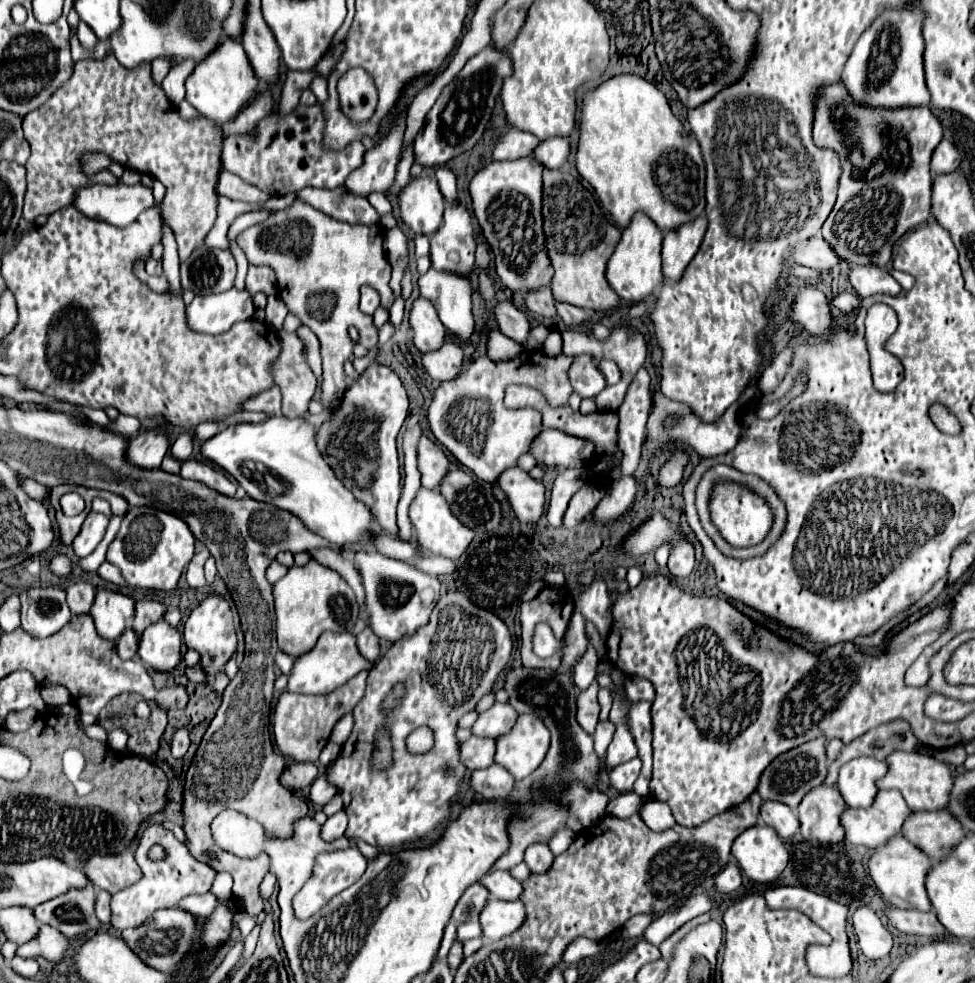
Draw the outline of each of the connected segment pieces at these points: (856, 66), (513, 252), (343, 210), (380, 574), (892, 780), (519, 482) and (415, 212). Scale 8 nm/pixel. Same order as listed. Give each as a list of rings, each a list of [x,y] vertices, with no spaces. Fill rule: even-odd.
[[[918,2],[912,4],[912,8],[908,4],[904,4],[902,8],[888,8],[884,10],[880,16],[874,18],[874,22],[864,30],[864,34],[860,36],[860,40],[856,42],[844,74],[842,74],[842,82],[846,84],[848,92],[852,94],[852,98],[856,102],[868,104],[868,106],[882,106],[882,108],[900,108],[900,106],[928,106],[930,104],[930,92],[926,88],[926,80],[924,80],[924,38],[922,38],[922,24],[924,24],[924,10]]]
[[[534,158],[490,162],[470,182],[474,214],[494,252],[496,272],[514,294],[548,288],[554,276],[542,230],[542,170],[542,164],[538,164]]]
[[[304,188],[298,192],[300,200],[306,200],[324,214],[348,222],[348,224],[378,224],[380,214],[370,206],[364,196],[348,192],[348,188]]]
[[[356,552],[354,556],[356,566],[362,576],[362,584],[366,590],[366,614],[368,626],[378,632],[380,640],[400,640],[408,636],[422,624],[426,624],[426,616],[430,616],[430,608],[434,608],[434,600],[440,596],[440,582],[438,578],[420,572],[418,568],[382,556],[382,564],[378,566],[376,552]]]
[[[894,752],[886,760],[890,764],[890,774],[886,774],[882,780],[878,780],[880,790],[900,790],[906,804],[914,810],[944,810],[950,800],[950,792],[954,786],[954,772],[952,768],[936,760],[934,756],[926,756],[920,752]]]
[[[518,466],[506,468],[498,476],[498,486],[508,494],[508,500],[524,524],[534,524],[542,512],[544,512],[544,486],[542,482],[530,478],[528,472],[524,472]]]
[[[434,176],[410,178],[410,182],[398,192],[398,204],[400,216],[412,232],[432,236],[440,228],[446,200]]]

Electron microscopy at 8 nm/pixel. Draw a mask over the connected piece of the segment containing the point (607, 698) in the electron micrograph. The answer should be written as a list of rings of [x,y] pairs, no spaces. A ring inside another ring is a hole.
[[[600,688],[597,697],[601,707],[599,720],[605,721],[609,717],[609,712],[613,704],[611,692],[607,688]]]

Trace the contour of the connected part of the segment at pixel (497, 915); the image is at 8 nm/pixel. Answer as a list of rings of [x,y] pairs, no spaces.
[[[490,898],[480,916],[484,938],[488,940],[500,940],[504,936],[510,936],[524,924],[524,920],[526,920],[526,910],[520,900],[506,902]]]

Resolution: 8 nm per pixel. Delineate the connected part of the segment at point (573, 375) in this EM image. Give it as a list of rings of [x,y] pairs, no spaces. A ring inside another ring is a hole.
[[[582,354],[576,356],[572,368],[570,368],[570,380],[574,384],[574,390],[582,398],[596,398],[604,388],[604,376],[594,362],[594,358]]]

